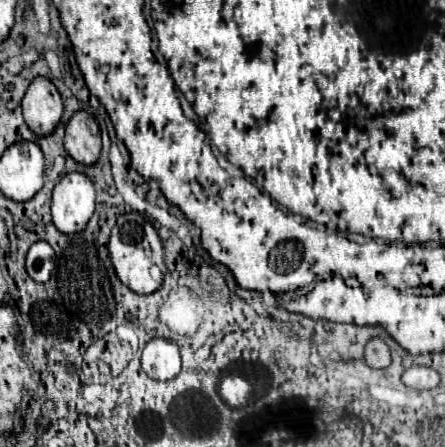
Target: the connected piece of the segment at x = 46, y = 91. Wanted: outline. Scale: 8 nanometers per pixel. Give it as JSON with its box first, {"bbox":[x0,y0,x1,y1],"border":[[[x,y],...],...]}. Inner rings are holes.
{"bbox":[23,80,63,136],"border":[[[33,80],[23,100],[23,116],[29,130],[37,136],[49,136],[57,128],[63,116],[63,100],[51,80]]]}

